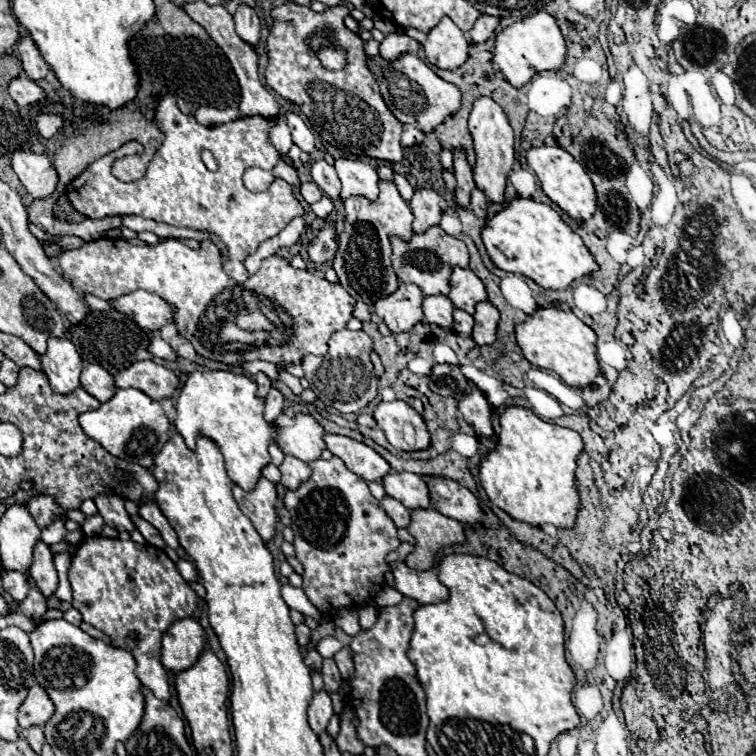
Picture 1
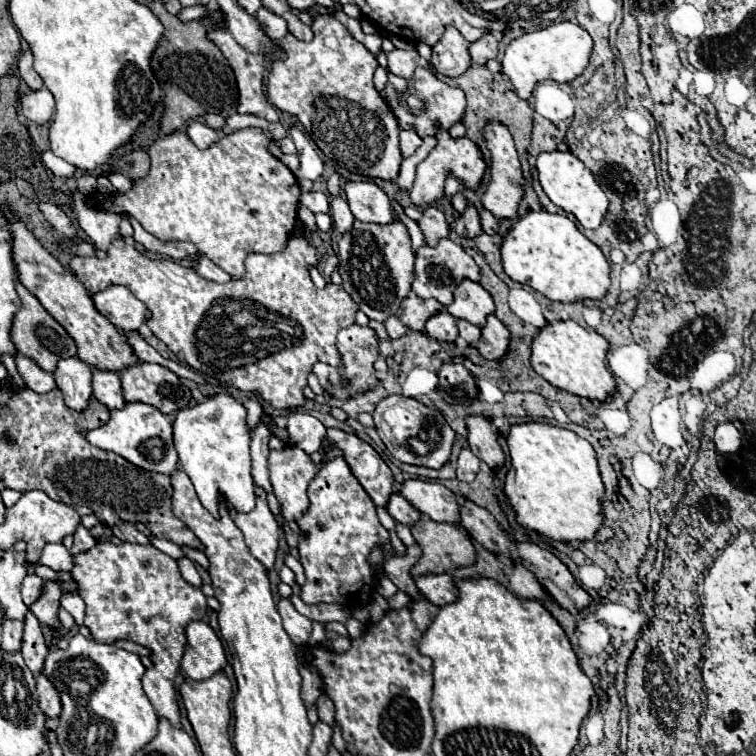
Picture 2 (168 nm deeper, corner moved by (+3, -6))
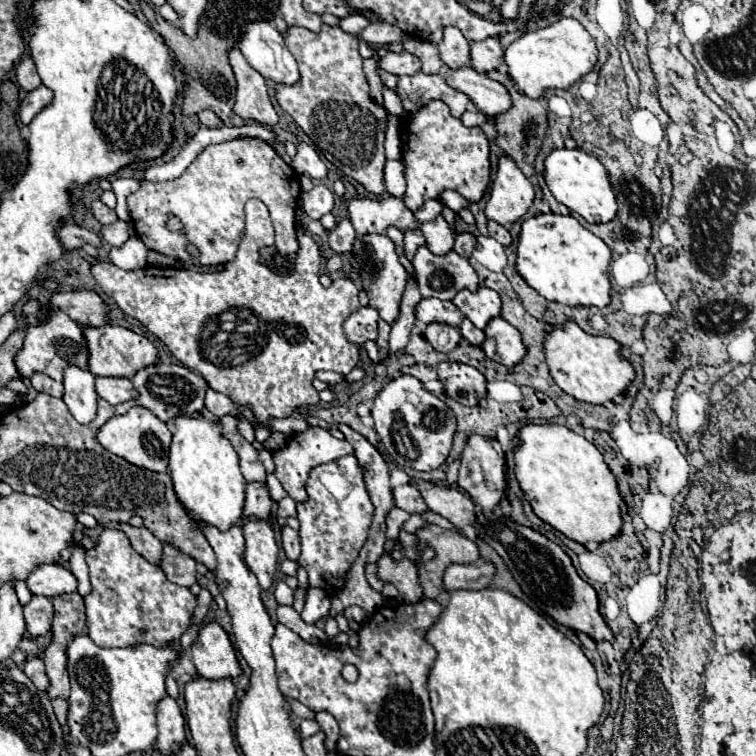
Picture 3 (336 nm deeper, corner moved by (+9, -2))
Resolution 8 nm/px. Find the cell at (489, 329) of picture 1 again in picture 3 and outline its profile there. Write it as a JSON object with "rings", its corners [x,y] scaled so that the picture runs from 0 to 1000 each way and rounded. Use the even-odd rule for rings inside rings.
{"rings":[[[663,419],[649,422],[642,440],[644,440],[644,451],[636,459],[647,475],[668,485],[681,485],[697,470],[697,459],[692,454],[689,440],[668,422]]]}

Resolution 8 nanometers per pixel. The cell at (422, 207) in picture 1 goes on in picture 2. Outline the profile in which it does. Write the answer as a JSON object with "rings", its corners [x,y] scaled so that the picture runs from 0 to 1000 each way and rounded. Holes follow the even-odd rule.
{"rings":[[[562,274],[552,298],[562,311],[562,321],[570,327],[578,324],[581,316],[594,311],[594,298],[589,292],[589,284],[578,274]]]}

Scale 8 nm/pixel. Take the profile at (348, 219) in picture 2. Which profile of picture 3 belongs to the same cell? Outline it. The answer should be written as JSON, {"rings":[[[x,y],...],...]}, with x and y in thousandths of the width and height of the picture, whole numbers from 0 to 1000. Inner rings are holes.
{"rings":[[[451,290],[440,306],[435,306],[435,324],[443,335],[464,335],[470,321],[470,303],[459,290]]]}

